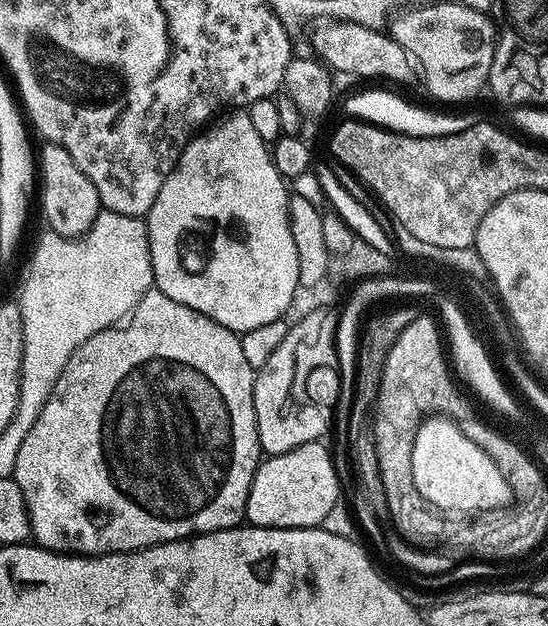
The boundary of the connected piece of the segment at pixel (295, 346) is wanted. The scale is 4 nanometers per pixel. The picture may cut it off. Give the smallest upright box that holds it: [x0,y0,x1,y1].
[253,309,341,456]

